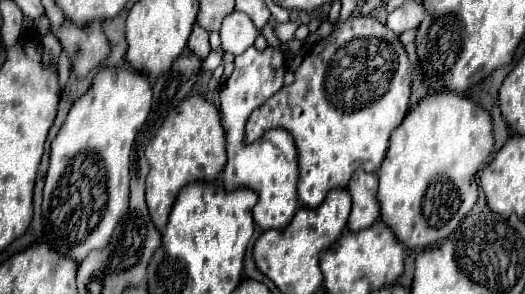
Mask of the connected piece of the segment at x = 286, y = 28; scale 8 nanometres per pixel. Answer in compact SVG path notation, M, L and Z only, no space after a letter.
M288 21L287 23L280 24L277 23L276 27L279 27L279 37L280 40L285 40L288 42L294 38L294 33L299 25L298 21Z

